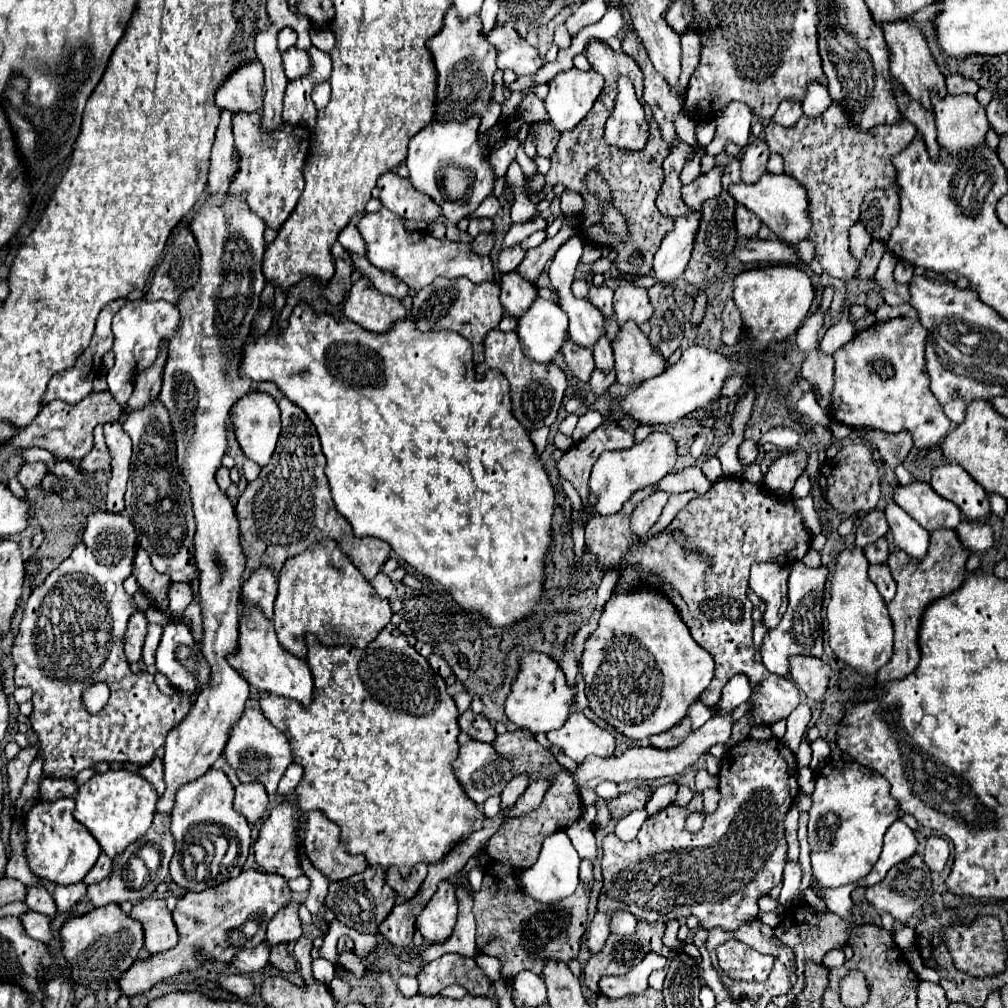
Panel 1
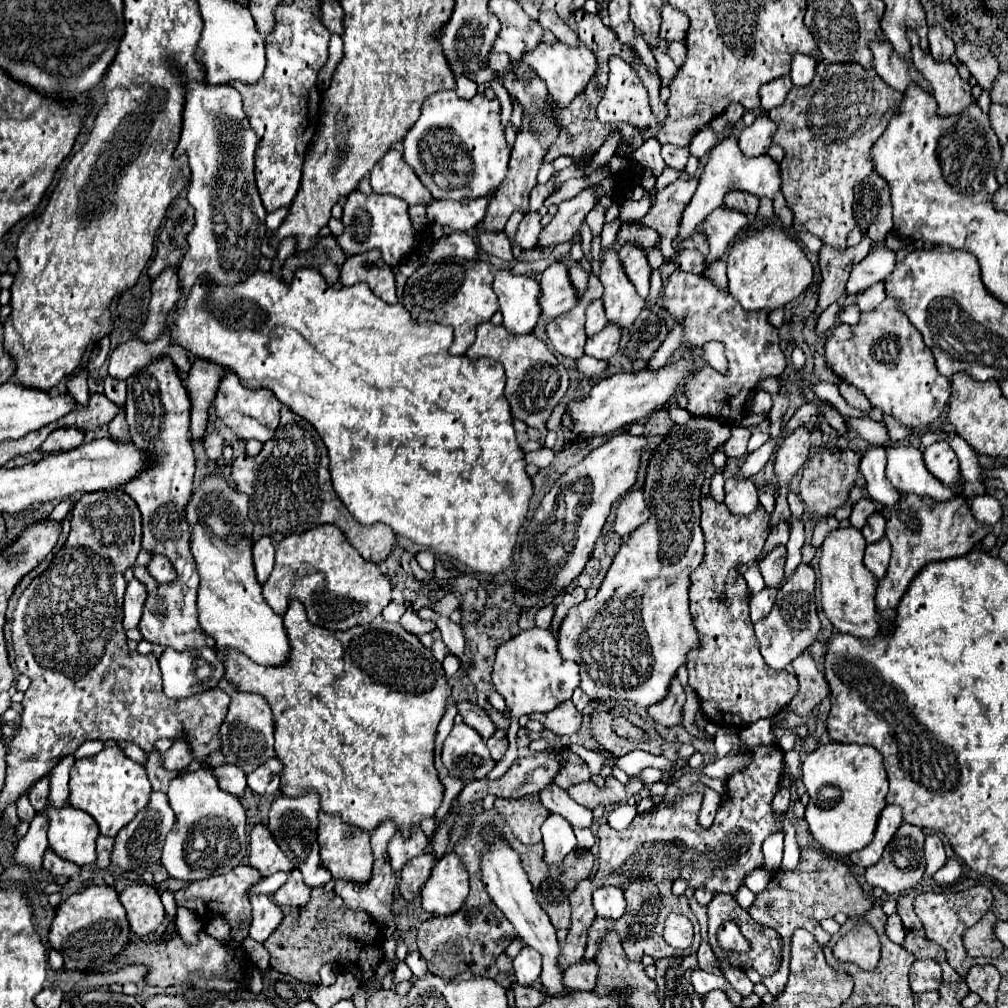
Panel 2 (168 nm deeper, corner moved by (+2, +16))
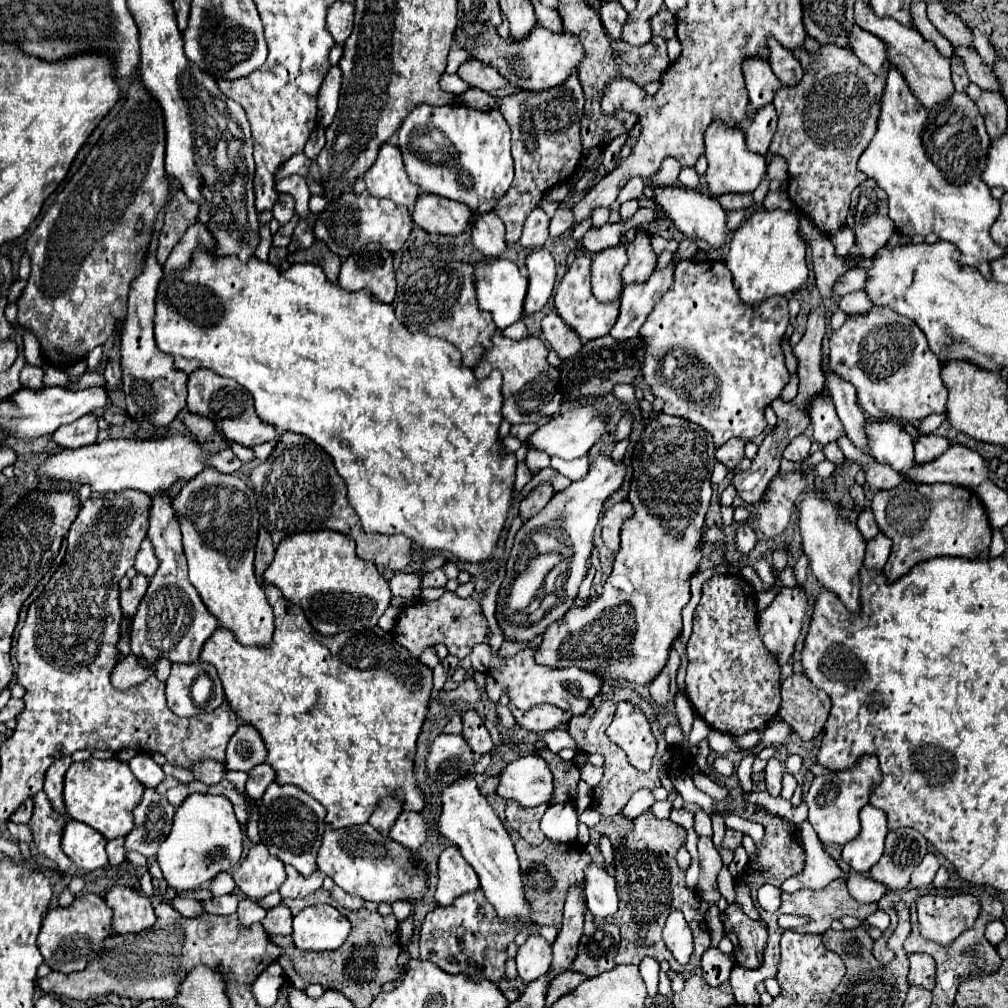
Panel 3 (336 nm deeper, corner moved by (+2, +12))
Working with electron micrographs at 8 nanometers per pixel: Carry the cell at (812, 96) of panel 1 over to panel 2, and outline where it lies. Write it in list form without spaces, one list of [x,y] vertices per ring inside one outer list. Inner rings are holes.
[[[806,54],[794,56],[790,76],[796,86],[808,86],[812,82],[814,74],[816,74],[816,58],[814,56],[806,56]]]

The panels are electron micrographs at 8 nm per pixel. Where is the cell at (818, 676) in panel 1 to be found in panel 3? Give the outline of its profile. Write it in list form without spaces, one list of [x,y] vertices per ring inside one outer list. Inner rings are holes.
[[[792,674],[780,686],[782,706],[778,714],[794,734],[802,740],[816,738],[830,714],[830,698],[824,690],[816,688],[804,674]]]

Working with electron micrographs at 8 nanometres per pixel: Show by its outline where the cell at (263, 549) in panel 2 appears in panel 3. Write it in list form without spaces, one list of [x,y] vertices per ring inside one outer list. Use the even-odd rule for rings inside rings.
[[[260,530],[258,536],[258,544],[256,544],[256,558],[254,558],[254,568],[256,568],[256,576],[262,576],[264,570],[270,566],[274,558],[274,544],[272,538],[266,530]]]

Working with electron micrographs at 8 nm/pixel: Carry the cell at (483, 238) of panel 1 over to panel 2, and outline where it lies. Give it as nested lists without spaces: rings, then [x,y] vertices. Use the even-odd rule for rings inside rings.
[[[536,116],[536,118],[524,118],[522,120],[522,130],[520,134],[516,136],[516,142],[514,142],[514,148],[512,148],[512,154],[510,154],[510,164],[508,164],[508,174],[506,178],[502,180],[500,188],[496,190],[496,196],[494,200],[490,200],[488,204],[488,210],[486,210],[486,216],[484,220],[480,222],[482,228],[486,232],[502,232],[510,214],[514,210],[522,210],[522,212],[528,212],[528,194],[530,190],[536,186],[536,174],[538,174],[538,168],[542,164],[542,158],[546,154],[546,148],[556,140],[556,134],[558,134],[558,122],[556,122],[556,116],[552,116],[550,120],[542,118],[542,116]]]

